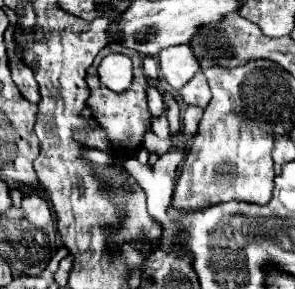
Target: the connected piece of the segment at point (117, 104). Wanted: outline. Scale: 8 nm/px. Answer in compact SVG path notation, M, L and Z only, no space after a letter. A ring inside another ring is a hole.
M115 44L115 48L111 48L111 46L103 48L103 50L95 56L91 68L87 70L87 84L89 84L89 90L91 90L87 104L91 106L93 116L95 116L95 120L99 122L99 126L107 132L107 136L109 136L113 148L115 148L115 156L117 156L117 158L119 158L119 156L123 156L123 158L131 156L131 152L135 152L135 148L141 146L143 134L149 130L147 124L149 124L149 120L151 120L151 112L149 112L149 108L147 108L147 98L145 98L147 78L145 78L145 74L143 74L143 60L141 60L141 56L139 56L137 52L131 52L129 48L121 48L121 46L117 46L117 44ZM111 52L127 54L127 56L133 60L133 84L131 84L131 88L125 90L125 92L113 92L113 90L109 90L109 88L99 80L97 66L99 66L99 62L101 62L107 54L111 54Z

